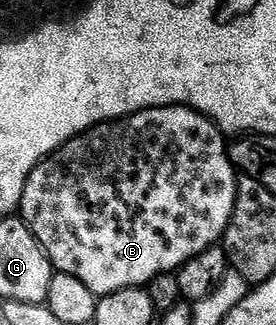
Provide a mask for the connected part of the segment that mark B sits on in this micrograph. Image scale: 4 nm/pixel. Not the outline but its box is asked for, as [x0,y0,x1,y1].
[19,106,237,296]

